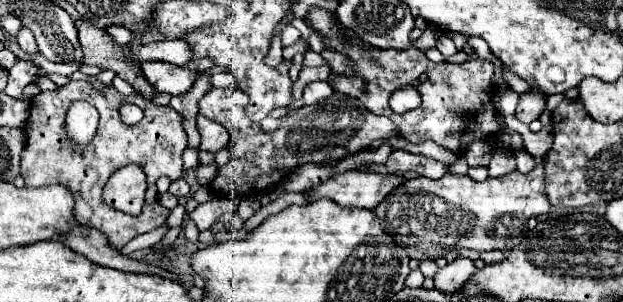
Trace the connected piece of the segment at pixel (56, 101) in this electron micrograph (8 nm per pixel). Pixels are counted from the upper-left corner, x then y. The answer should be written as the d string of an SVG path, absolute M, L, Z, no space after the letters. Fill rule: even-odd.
M71 81L63 87L57 87L55 91L39 93L33 97L31 115L25 125L25 131L27 131L27 145L21 153L21 175L27 181L27 187L43 187L43 185L55 185L55 183L69 187L73 191L73 195L81 197L81 201L83 201L81 207L75 207L75 219L85 227L95 227L95 229L103 231L109 237L109 243L113 247L121 249L137 235L149 233L167 221L169 209L165 209L159 203L155 181L163 175L167 175L169 179L181 177L181 173L183 173L181 153L187 147L181 117L177 115L177 111L173 111L173 107L159 107L151 101L141 99L139 95L121 95L113 85L105 85L105 91L101 93L89 81ZM73 101L87 101L101 115L97 135L87 145L87 153L73 151L67 141L65 129L63 129L65 113ZM123 101L139 105L145 113L145 117L135 127L121 123L119 105ZM127 163L139 163L143 167L145 175L149 177L147 199L151 199L151 203L145 205L145 209L139 217L117 211L103 201L105 181L109 179L109 175L115 169L119 169Z

